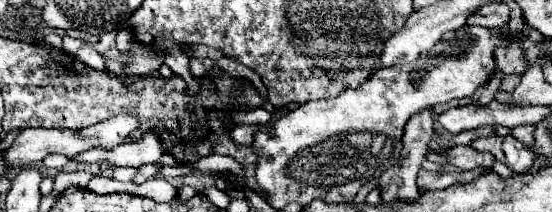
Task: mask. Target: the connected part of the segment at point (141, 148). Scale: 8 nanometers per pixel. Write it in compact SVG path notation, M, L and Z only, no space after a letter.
M148 130L136 142L120 144L118 148L114 148L110 152L90 150L90 152L84 152L82 156L74 158L74 160L80 160L80 162L98 162L100 158L106 158L112 166L134 166L134 168L140 168L144 164L160 162L162 154L164 154L164 148L160 144L158 134L154 130Z

